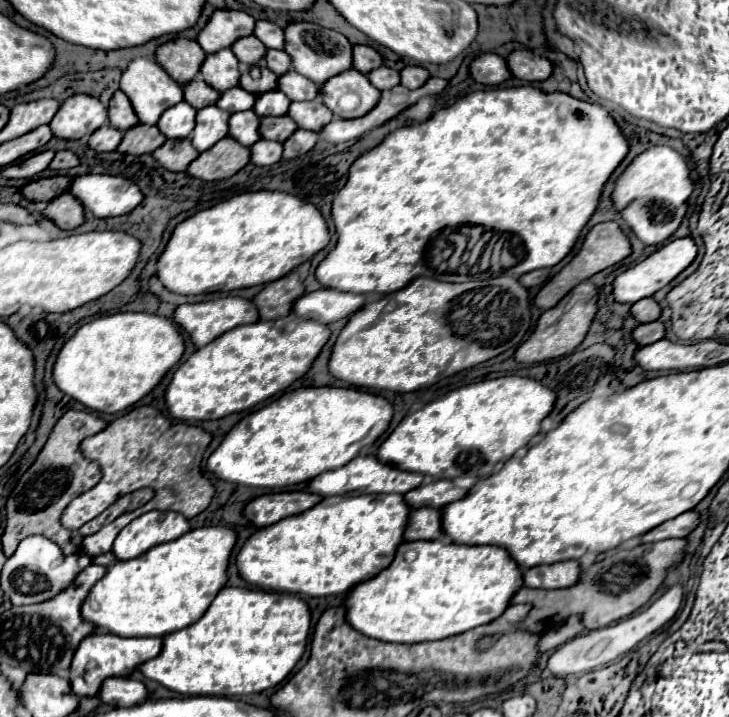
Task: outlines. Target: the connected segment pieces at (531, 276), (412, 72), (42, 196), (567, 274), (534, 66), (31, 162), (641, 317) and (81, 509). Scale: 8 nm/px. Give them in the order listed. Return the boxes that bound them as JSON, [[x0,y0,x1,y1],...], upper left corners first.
[[520,268,550,288],[400,66,430,90],[20,176,70,202],[534,222,630,310],[506,50,552,82],[2,150,54,178],[632,298,660,324],[62,406,214,556]]

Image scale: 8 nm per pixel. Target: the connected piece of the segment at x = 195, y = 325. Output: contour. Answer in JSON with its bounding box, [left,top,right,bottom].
[174,296,258,348]

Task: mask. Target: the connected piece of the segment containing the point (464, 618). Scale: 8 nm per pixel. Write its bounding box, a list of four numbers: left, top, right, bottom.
[344,540,522,642]

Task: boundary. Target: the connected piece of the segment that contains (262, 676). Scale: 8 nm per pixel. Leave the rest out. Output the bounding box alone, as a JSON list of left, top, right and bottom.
[138,588,310,696]

